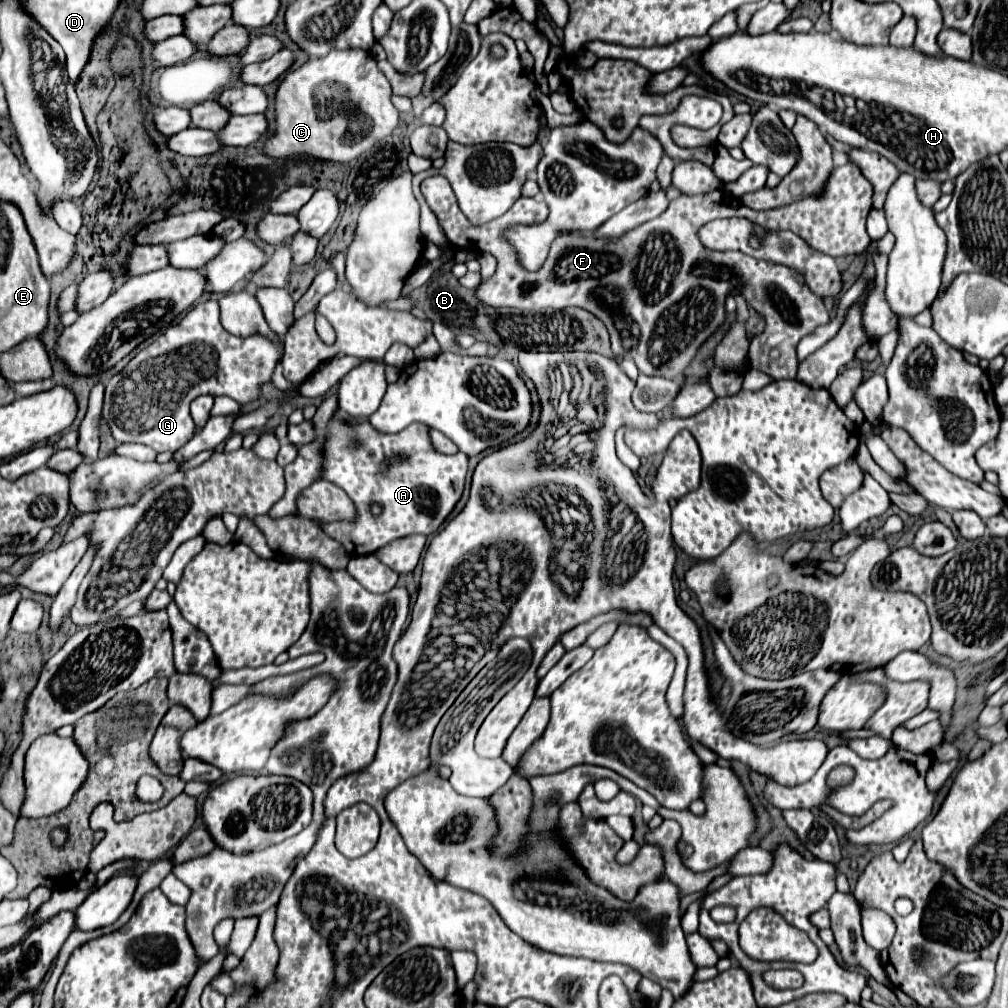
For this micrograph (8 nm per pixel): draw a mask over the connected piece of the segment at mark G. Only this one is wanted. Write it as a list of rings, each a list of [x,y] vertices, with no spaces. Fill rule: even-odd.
[[[206,299],[194,305],[176,325],[170,325],[158,339],[140,349],[130,363],[116,373],[106,385],[104,419],[110,425],[112,437],[120,443],[142,443],[154,451],[176,451],[186,445],[196,433],[196,425],[190,419],[190,403],[200,395],[226,395],[240,405],[248,405],[260,399],[262,385],[272,381],[274,369],[282,357],[284,339],[270,339],[266,335],[236,337],[220,325],[220,311],[216,299]]]

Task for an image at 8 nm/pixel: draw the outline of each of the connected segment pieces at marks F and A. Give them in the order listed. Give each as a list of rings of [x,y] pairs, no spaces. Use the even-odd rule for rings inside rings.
[[[430,177],[422,183],[422,195],[428,201],[430,209],[440,221],[440,227],[446,239],[460,249],[474,249],[482,253],[490,253],[498,259],[498,269],[492,279],[484,281],[478,287],[478,299],[482,299],[490,307],[512,307],[522,311],[540,311],[540,309],[564,309],[564,307],[582,307],[594,313],[610,331],[612,353],[630,355],[644,375],[656,375],[664,379],[676,379],[682,369],[690,363],[696,349],[724,323],[726,310],[724,299],[734,289],[742,289],[746,301],[766,319],[766,327],[760,335],[756,335],[750,343],[750,363],[758,371],[766,371],[778,379],[794,379],[796,377],[796,345],[802,337],[810,335],[816,327],[828,323],[828,309],[822,299],[814,295],[804,277],[788,269],[784,265],[774,265],[766,261],[756,261],[740,251],[708,251],[696,237],[700,225],[718,219],[718,213],[770,213],[770,211],[752,211],[736,201],[736,197],[728,193],[710,193],[702,197],[678,197],[670,201],[668,209],[652,219],[634,227],[632,231],[620,237],[594,237],[592,233],[576,233],[570,231],[566,237],[556,237],[552,241],[546,263],[538,271],[522,271],[518,261],[514,259],[514,247],[502,237],[504,229],[512,225],[536,225],[544,223],[548,215],[548,207],[544,201],[536,201],[534,197],[520,197],[502,217],[472,227],[466,215],[456,205],[454,191],[444,177]]]
[[[336,411],[324,435],[314,439],[314,443],[306,443],[306,447],[300,447],[298,457],[284,467],[286,493],[270,509],[268,515],[296,515],[298,495],[314,481],[330,481],[342,487],[354,501],[358,519],[352,525],[340,529],[338,535],[332,535],[332,523],[320,523],[322,531],[338,541],[348,555],[370,555],[394,539],[402,539],[414,533],[436,533],[462,495],[466,473],[468,457],[460,451],[454,455],[442,455],[434,451],[434,447],[430,447],[430,429],[424,423],[412,423],[394,435],[380,435],[366,419],[362,419],[360,423],[350,423],[340,415],[340,411]],[[350,439],[360,439],[362,447],[354,451],[348,449]],[[398,453],[406,455],[408,461],[392,465],[390,471],[380,473],[378,463]],[[372,505],[380,505],[382,513],[372,515]]]

